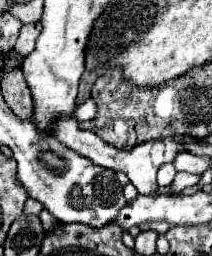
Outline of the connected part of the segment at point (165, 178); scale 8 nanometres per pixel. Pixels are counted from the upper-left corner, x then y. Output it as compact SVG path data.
M166 163L160 171L158 171L158 183L160 185L170 185L174 181L174 175L176 175L176 169L172 163Z

